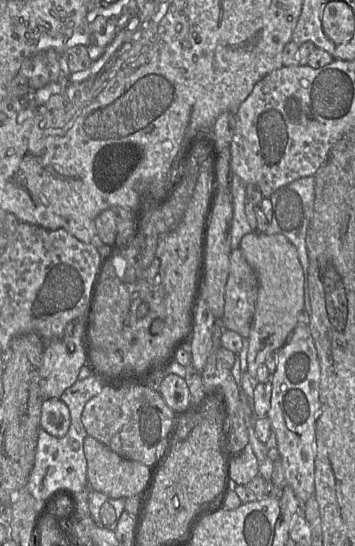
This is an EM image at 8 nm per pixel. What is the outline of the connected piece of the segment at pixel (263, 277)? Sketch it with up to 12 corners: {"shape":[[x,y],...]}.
{"shape":[[253,231],[239,248],[258,279],[247,353],[255,378],[304,309],[297,249]]}

